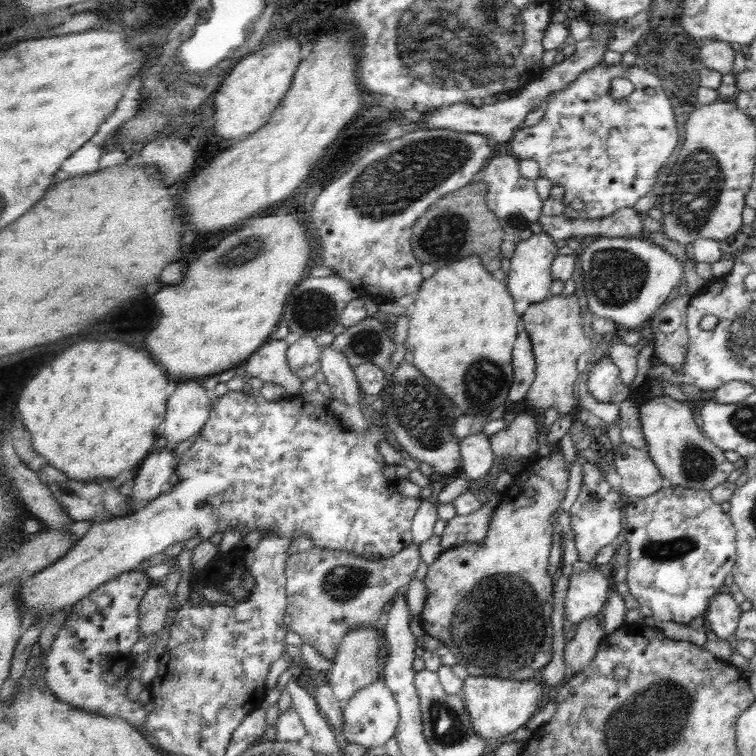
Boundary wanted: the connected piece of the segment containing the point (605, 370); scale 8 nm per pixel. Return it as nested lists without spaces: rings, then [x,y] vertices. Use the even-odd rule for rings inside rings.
[[[610,357],[600,358],[600,362],[589,367],[584,383],[598,402],[618,404],[631,395],[630,387],[624,385],[620,379],[618,367]]]

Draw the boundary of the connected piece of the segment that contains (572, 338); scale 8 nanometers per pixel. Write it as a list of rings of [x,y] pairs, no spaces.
[[[575,294],[550,296],[544,302],[531,304],[523,314],[523,327],[534,341],[537,358],[537,379],[529,392],[529,404],[535,414],[542,419],[550,408],[557,408],[562,416],[572,416],[579,405],[580,370],[578,362],[582,354],[592,354],[604,349],[608,336],[599,338],[598,344],[593,338],[588,338],[586,330],[582,328],[582,306],[580,298]]]

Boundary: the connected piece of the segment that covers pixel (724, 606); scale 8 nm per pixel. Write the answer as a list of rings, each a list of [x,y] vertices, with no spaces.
[[[731,594],[715,595],[704,614],[706,627],[718,638],[726,640],[734,636],[738,628],[741,609]]]

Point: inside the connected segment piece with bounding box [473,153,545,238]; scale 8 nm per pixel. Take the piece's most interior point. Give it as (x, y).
(516, 200)

